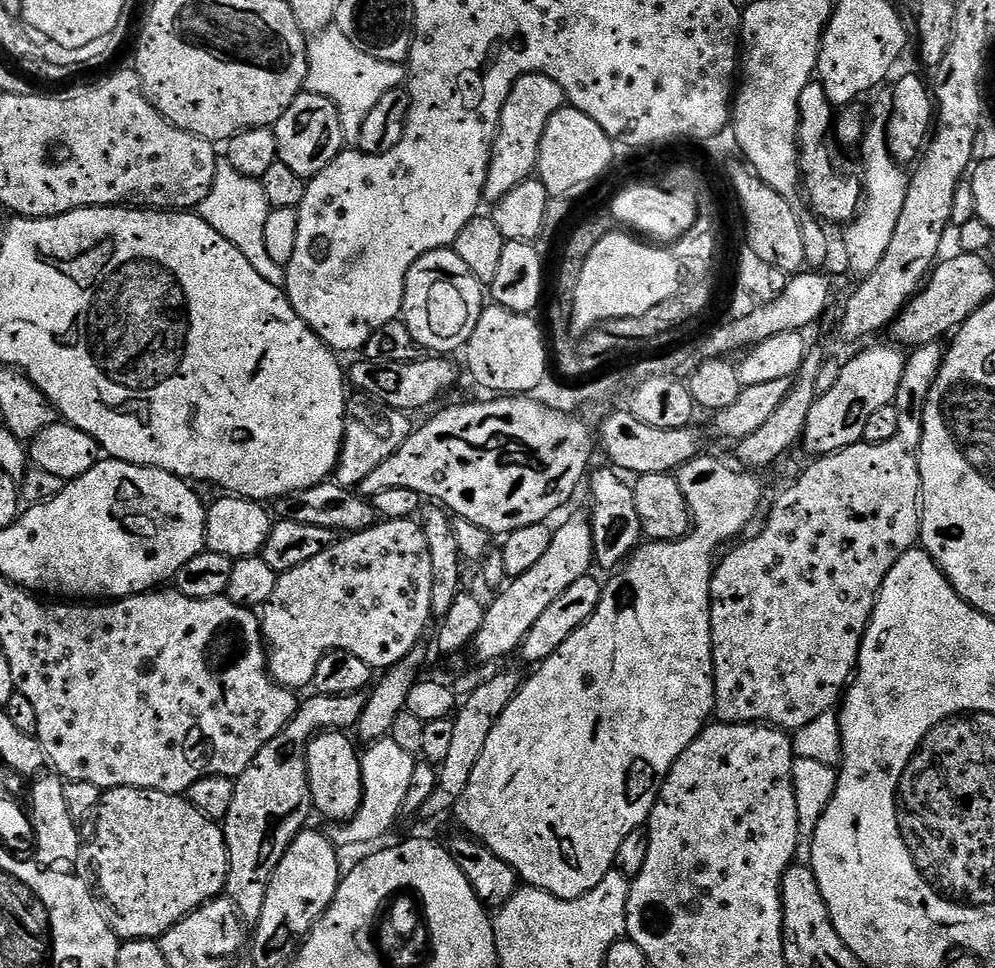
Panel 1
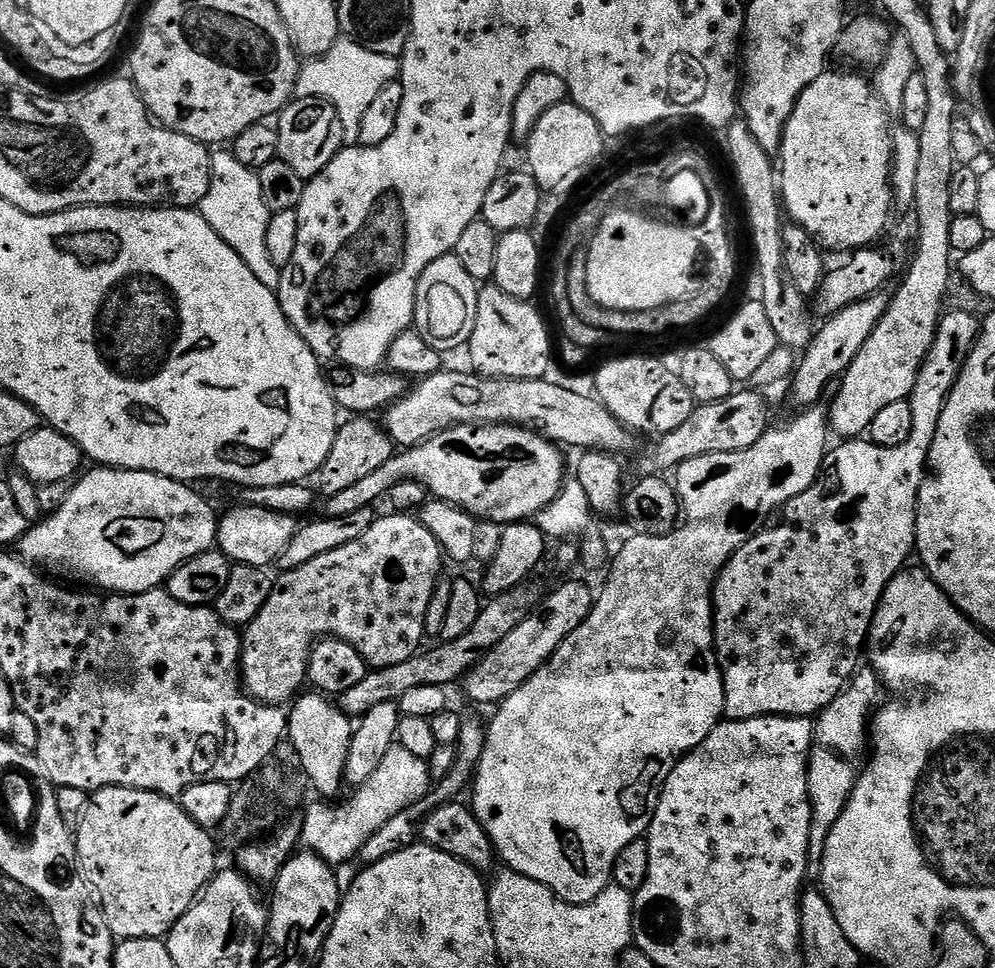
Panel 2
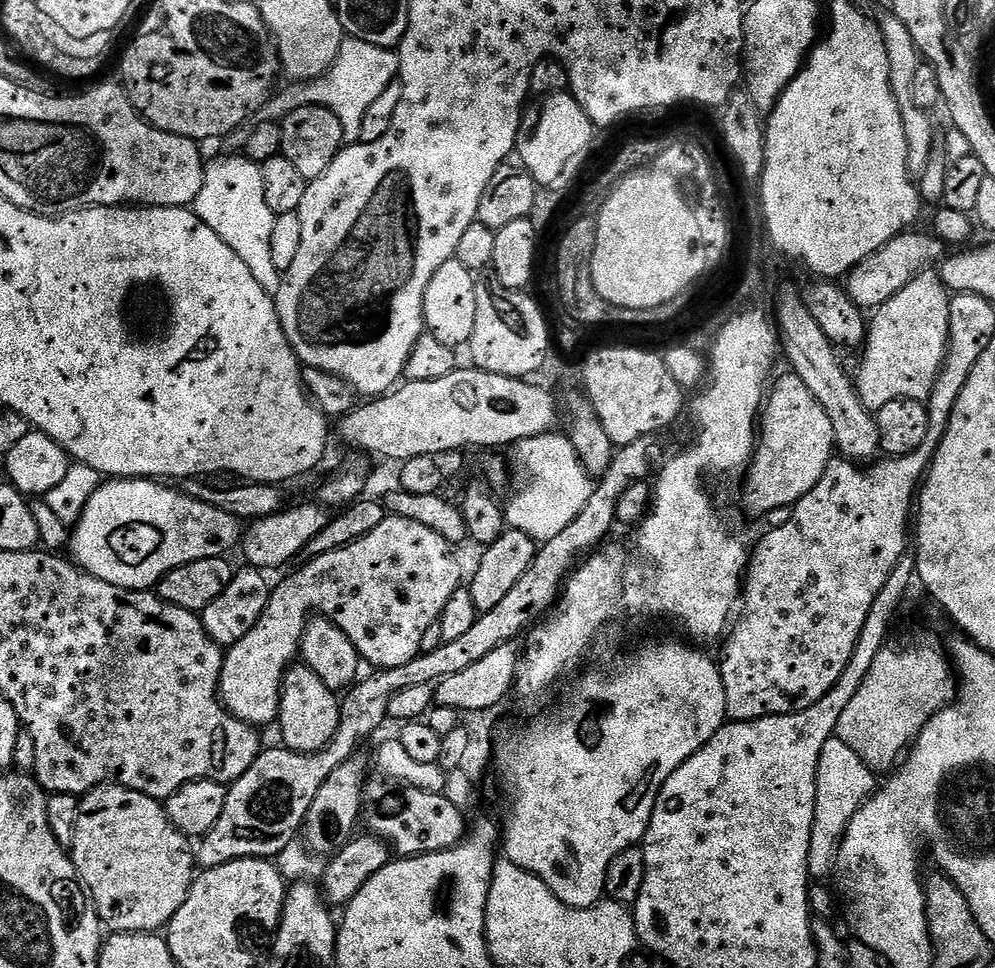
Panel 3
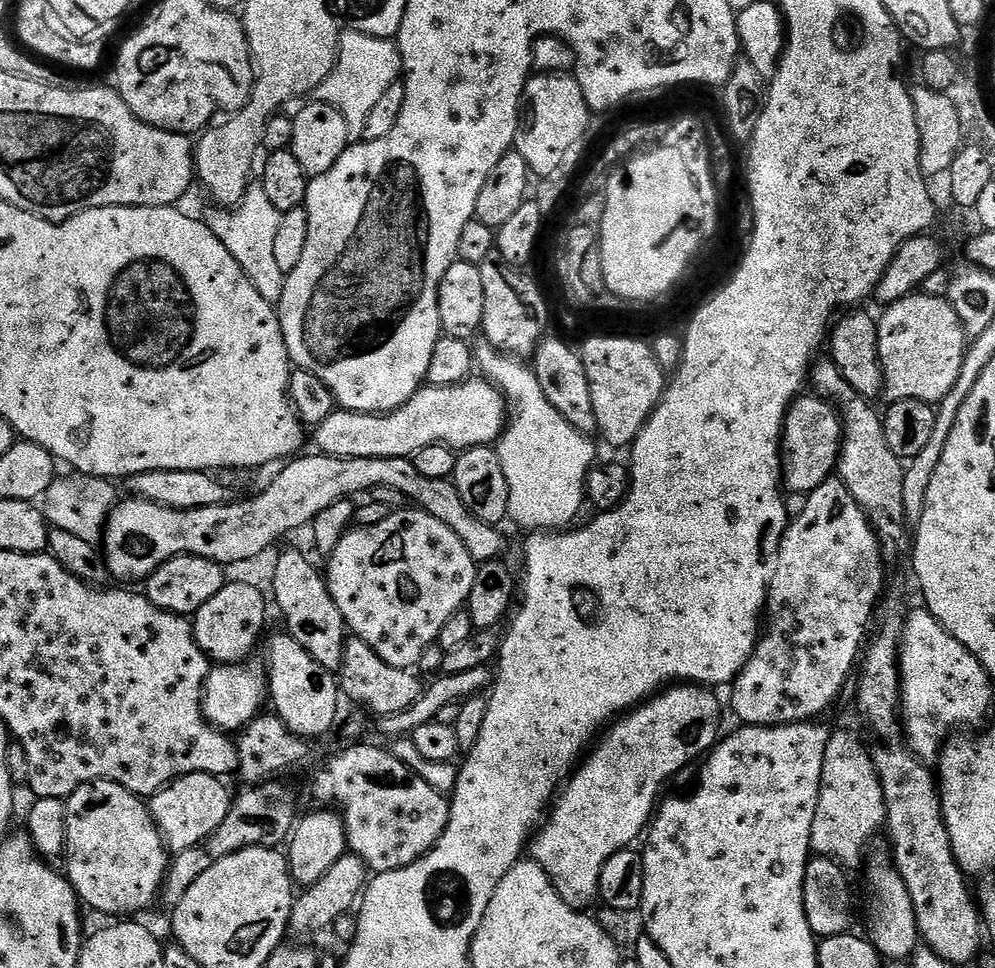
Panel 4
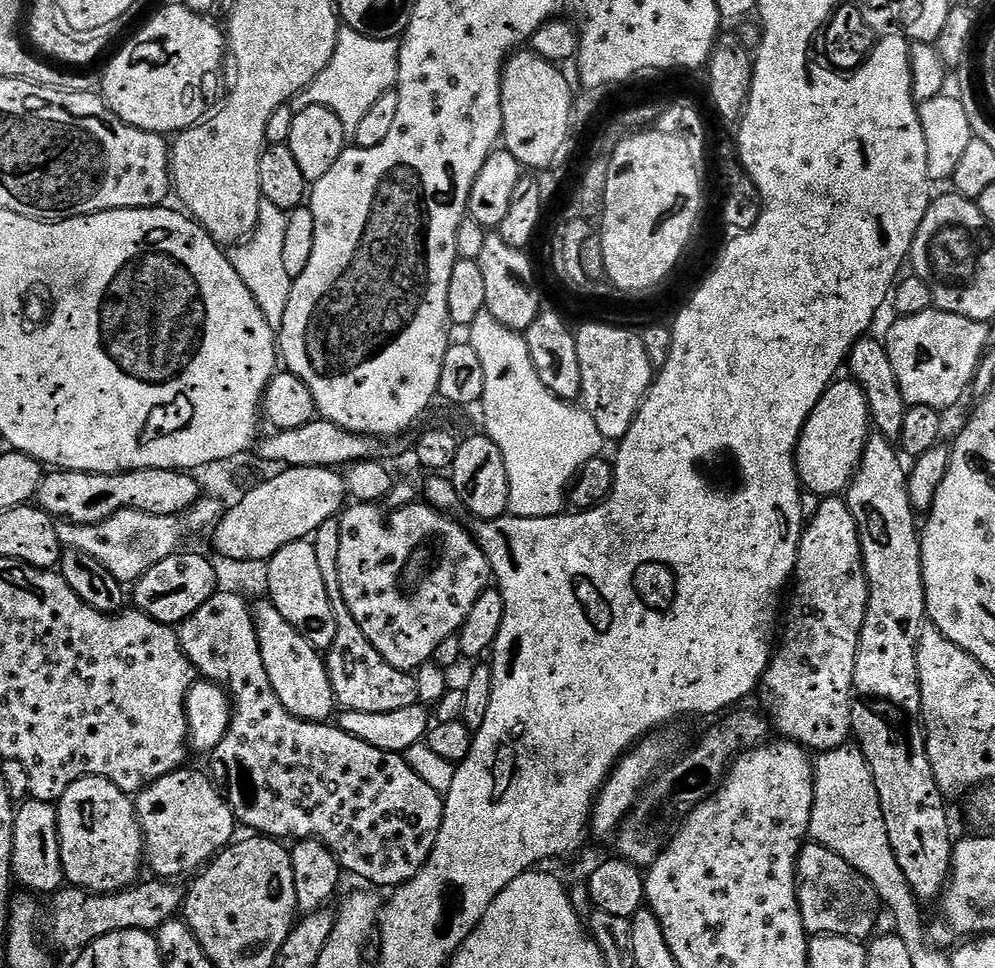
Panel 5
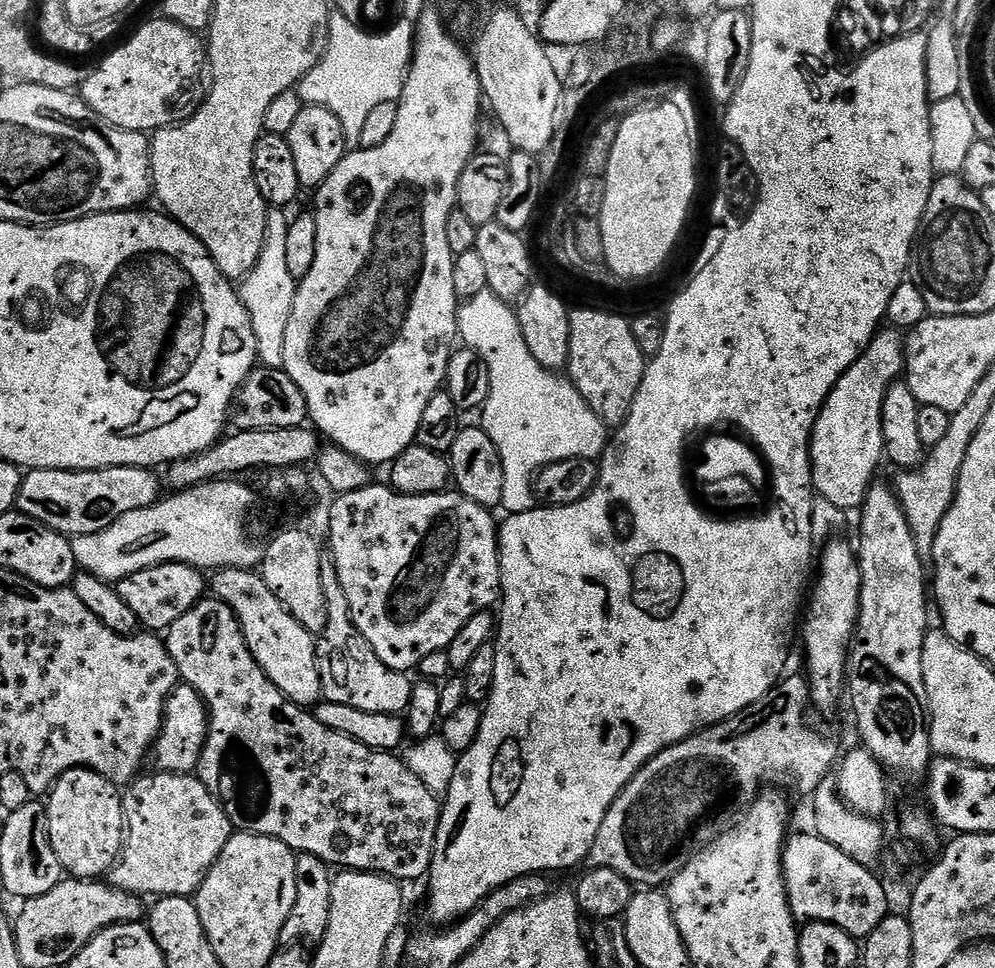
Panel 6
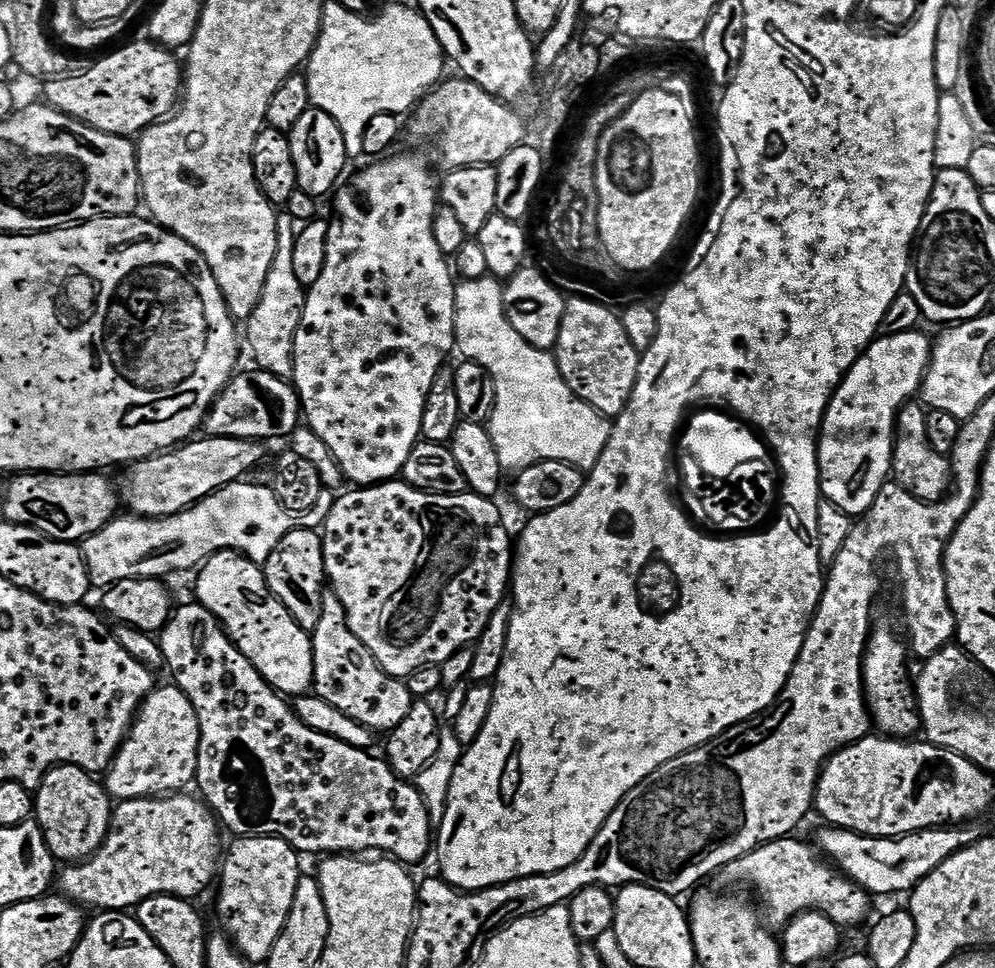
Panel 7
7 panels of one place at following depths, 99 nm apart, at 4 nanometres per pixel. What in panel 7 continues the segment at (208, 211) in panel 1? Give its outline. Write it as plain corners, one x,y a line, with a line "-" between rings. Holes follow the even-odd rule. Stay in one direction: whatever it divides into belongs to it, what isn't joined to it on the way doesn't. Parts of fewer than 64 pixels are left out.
288,210
281,211
276,218
278,230
278,246
274,254
274,262
270,266
270,274
266,274
266,286
262,286
262,298
258,298
258,306
249,314
246,321
248,328
248,340
246,336
246,348
252,351
252,356
257,360
259,371
269,372
283,380
292,380
292,359
294,358
294,338
296,327
302,322
302,310
304,309
304,297
306,290
302,282
294,274
294,242
298,231
298,223

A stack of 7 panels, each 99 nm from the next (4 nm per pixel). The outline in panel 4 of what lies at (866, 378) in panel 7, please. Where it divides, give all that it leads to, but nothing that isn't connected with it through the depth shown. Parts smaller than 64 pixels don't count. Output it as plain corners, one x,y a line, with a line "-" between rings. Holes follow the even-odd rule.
804,394
788,407
782,428
783,483
788,492
810,493
837,471
842,439
840,413
827,400
815,394

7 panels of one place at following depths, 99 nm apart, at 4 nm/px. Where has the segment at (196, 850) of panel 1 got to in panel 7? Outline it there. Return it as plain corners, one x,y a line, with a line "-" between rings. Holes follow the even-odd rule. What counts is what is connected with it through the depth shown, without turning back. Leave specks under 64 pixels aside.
60,764
57,768
52,768
44,775
44,781
34,792
34,819
40,825
49,850
60,862
79,862
94,855
108,837
113,811
114,801
103,783
93,773
73,764

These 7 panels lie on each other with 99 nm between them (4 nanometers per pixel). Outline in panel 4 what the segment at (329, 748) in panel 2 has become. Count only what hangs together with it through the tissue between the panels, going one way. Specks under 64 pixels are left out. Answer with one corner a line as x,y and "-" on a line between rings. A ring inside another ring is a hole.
281,634
269,642
266,675
270,704
276,707
273,708
275,715
295,736
324,736
335,726
342,701
337,677
330,670
318,666
318,662
314,662
314,658
310,658
292,636

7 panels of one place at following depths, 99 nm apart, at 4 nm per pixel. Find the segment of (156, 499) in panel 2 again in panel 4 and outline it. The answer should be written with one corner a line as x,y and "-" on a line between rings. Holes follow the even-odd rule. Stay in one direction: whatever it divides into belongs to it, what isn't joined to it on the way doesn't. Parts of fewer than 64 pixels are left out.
304,455
289,459
265,492
249,500
240,500
237,504
229,502
198,510
170,510
135,498
128,498
125,504
124,501
117,503
108,515
102,533
102,557
109,577
144,582
154,570
158,570
158,566
175,556
201,556
225,566
256,560
283,536
299,528
307,529
312,520
326,510
326,506
334,506
334,502
339,500
356,498
359,492
371,493
378,486
398,490
409,505
438,518
438,522
446,522
446,526
450,526
450,530
464,540
479,561
487,562
501,555
499,552
504,544
496,533
499,531
493,525
482,522
482,518
474,518
474,514
466,510
451,480
425,478
411,458

